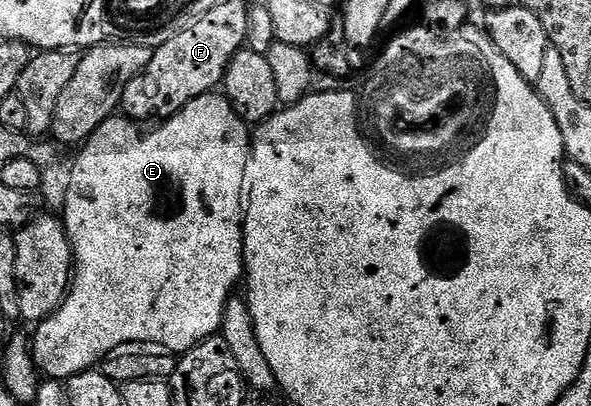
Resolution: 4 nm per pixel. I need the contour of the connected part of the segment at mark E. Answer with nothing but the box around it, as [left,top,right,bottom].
[31,94,251,382]

